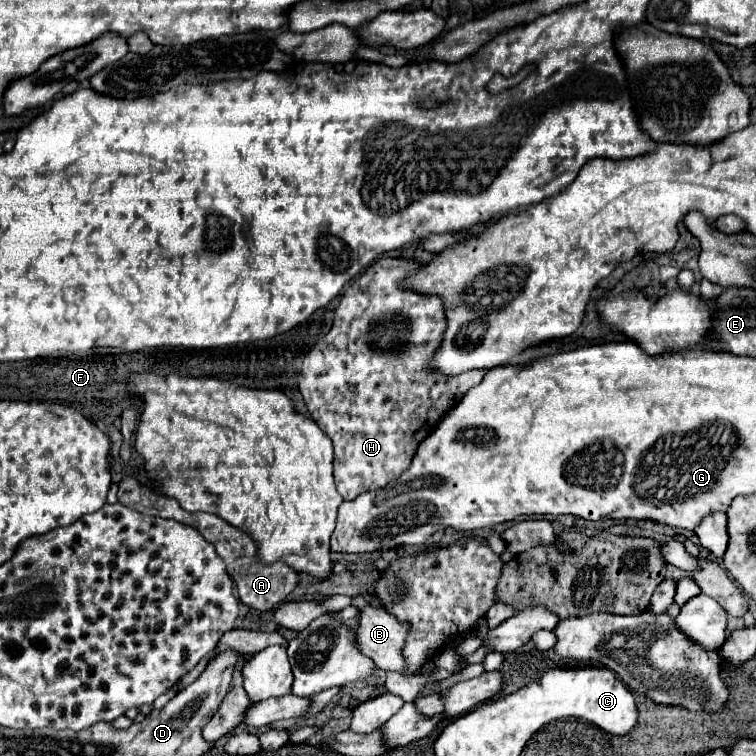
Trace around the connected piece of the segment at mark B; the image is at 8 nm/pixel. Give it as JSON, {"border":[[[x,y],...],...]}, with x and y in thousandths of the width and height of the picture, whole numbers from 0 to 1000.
{"border":[[[470,790],[467,800],[472,800],[478,806],[478,824],[472,829],[472,848],[475,848],[478,861],[483,861],[483,866],[488,866],[499,877],[499,882],[504,882],[507,888],[522,888],[522,890],[538,896],[541,880],[536,874],[533,856],[536,856],[536,848],[541,840],[541,824],[528,821],[509,806],[496,806],[496,803],[485,800],[480,790]]]}

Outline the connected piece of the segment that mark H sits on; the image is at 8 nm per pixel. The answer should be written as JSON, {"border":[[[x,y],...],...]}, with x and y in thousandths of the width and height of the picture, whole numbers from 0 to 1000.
{"border":[[[507,340],[475,364],[451,393],[438,438],[403,470],[396,493],[396,517],[403,536],[409,538],[411,533],[414,557],[440,583],[443,642],[458,663],[522,636],[546,612],[552,591],[581,562],[586,549],[591,549],[623,512],[634,509],[644,493],[642,488],[626,488],[604,499],[591,499],[570,485],[591,435],[591,419],[581,390],[552,388],[533,380],[533,372],[554,353],[557,348],[552,343]]]}

